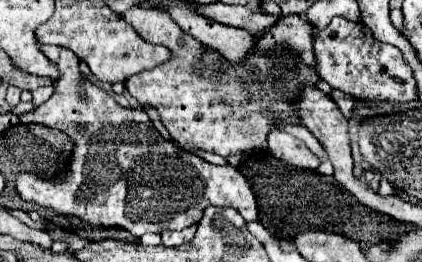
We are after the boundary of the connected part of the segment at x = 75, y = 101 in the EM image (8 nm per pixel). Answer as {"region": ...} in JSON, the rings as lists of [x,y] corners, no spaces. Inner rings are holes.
{"region":[[[42,46],[40,50],[52,64],[56,64],[60,78],[54,84],[54,94],[42,106],[34,108],[20,116],[23,124],[40,124],[48,128],[58,128],[70,136],[74,142],[72,148],[72,164],[68,166],[66,176],[40,178],[34,174],[16,174],[16,192],[24,202],[32,202],[36,206],[44,206],[62,216],[76,216],[92,226],[104,228],[124,228],[134,236],[142,236],[146,232],[164,232],[164,230],[182,230],[186,226],[198,224],[206,206],[232,206],[236,208],[246,222],[258,218],[256,198],[246,182],[246,178],[234,166],[216,166],[200,156],[178,148],[176,144],[164,140],[160,132],[154,128],[152,120],[144,110],[134,110],[120,106],[108,92],[92,86],[82,78],[78,68],[80,60],[68,48],[62,46]],[[76,124],[88,124],[88,130],[76,132]]]}

